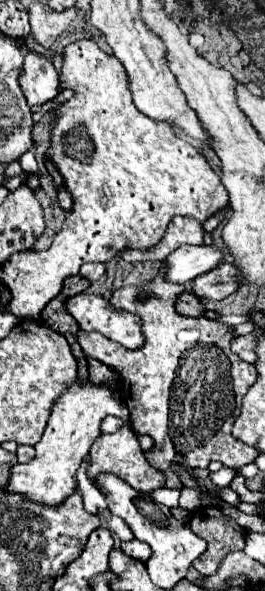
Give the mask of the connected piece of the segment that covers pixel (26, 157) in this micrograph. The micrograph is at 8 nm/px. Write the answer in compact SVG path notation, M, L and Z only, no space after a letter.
M32 146L30 148L30 152L24 152L22 156L20 156L20 164L22 164L22 172L26 174L26 172L38 172L38 166L36 166L36 160L34 160L34 150L36 150L36 146Z

